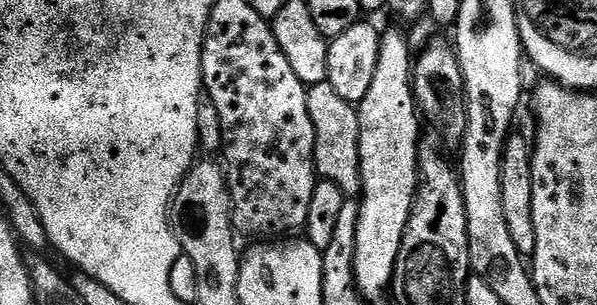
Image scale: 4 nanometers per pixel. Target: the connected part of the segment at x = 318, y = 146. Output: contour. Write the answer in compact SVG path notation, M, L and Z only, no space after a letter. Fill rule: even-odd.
M326 80L308 87L307 112L311 112L311 124L315 128L316 173L331 184L339 184L346 199L353 200L361 193L361 161L359 160L359 116L354 103L343 100Z

